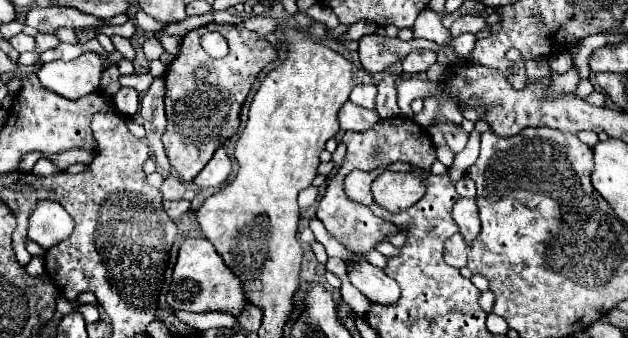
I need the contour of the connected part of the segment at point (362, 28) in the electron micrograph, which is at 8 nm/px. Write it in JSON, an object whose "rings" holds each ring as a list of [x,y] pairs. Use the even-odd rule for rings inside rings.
{"rings":[[[365,21],[356,22],[353,24],[346,34],[342,34],[339,39],[340,42],[344,40],[358,41],[365,33],[372,34],[376,31],[376,25]]]}

